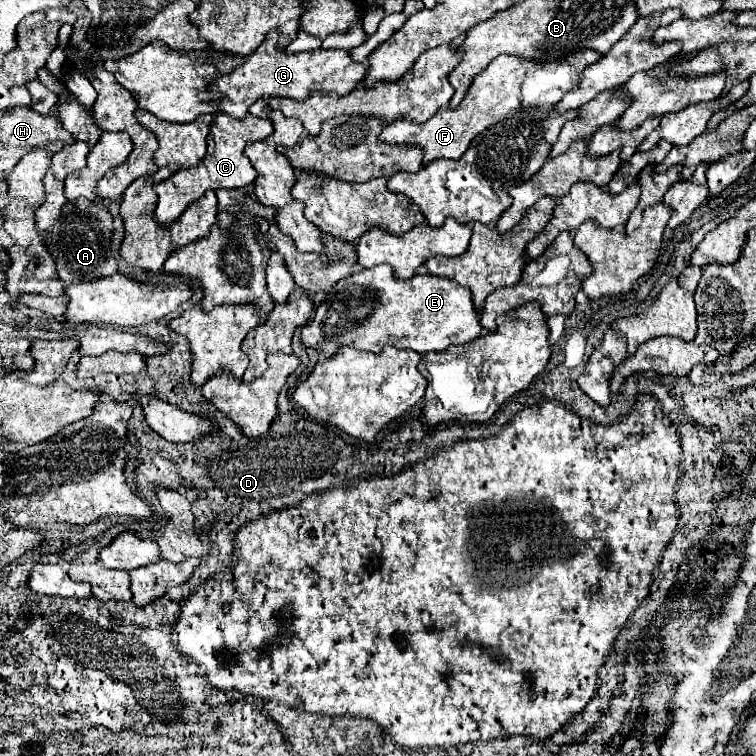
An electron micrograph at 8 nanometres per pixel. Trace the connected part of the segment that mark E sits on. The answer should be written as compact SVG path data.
M386 264L370 270L360 270L336 282L324 296L324 300L316 306L314 318L300 332L304 346L316 350L324 358L332 358L342 346L352 346L374 354L380 354L384 346L408 348L420 354L426 354L430 350L442 352L452 344L464 344L478 338L480 334L482 326L478 322L476 310L472 308L472 296L464 286L456 284L454 280L436 278L430 274L416 274L410 280L396 280L392 268L388 268Z

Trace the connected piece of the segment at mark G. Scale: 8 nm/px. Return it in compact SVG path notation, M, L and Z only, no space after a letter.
M272 30L266 40L246 58L244 64L234 68L230 74L220 76L208 92L222 94L222 100L218 102L218 110L244 120L248 108L258 98L292 98L292 100L308 100L314 90L320 90L324 94L336 92L340 96L352 92L366 74L366 64L350 60L346 50L312 50L312 52L300 52L300 54L284 54L282 48L278 48L278 32Z

